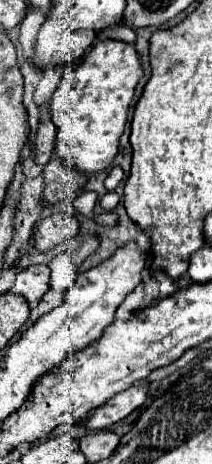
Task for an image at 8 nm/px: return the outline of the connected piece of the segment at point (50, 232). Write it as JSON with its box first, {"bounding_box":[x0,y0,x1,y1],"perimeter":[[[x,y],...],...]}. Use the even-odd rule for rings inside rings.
{"bounding_box":[34,213,80,251],"perimeter":[[[56,213],[38,225],[34,237],[36,237],[36,251],[48,251],[68,237],[76,235],[80,229],[80,221],[70,213]]]}

